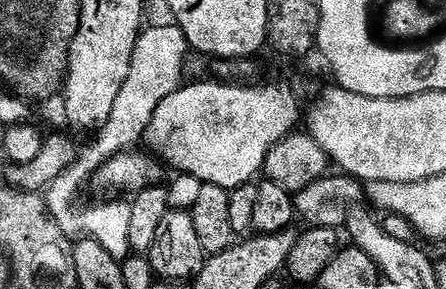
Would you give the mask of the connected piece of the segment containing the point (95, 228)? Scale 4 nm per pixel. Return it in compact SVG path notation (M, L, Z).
M177 25L162 28L142 29L140 37L137 38L135 52L132 54L131 68L128 70L127 78L124 80L123 87L119 90L118 99L115 100L115 108L111 108L110 119L107 120L104 127L96 131L93 143L89 147L82 149L77 155L75 164L71 164L71 168L67 168L67 172L63 172L63 176L58 176L56 180L43 191L45 199L45 207L49 209L49 215L53 217L59 224L59 228L65 233L70 240L78 238L90 238L91 240L99 240L99 244L103 244L103 248L107 252L111 252L111 256L115 256L119 260L130 257L131 254L131 236L129 230L131 228L131 208L129 202L125 200L117 200L121 202L97 202L94 206L76 206L77 197L81 194L81 189L96 175L97 170L107 160L111 160L116 154L123 154L127 150L132 150L144 139L147 132L147 124L151 124L151 116L169 95L179 90L184 83L183 72L185 70L185 62L187 54L190 54L191 47L183 32Z

